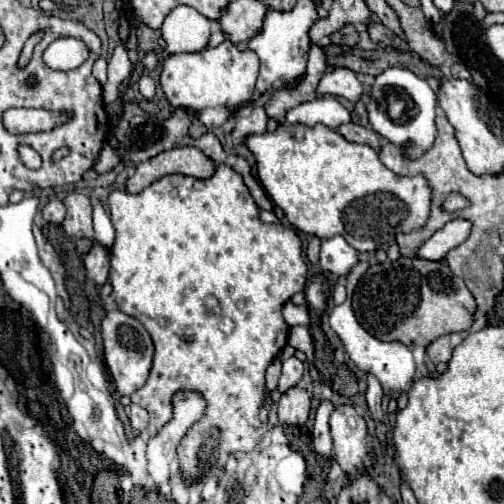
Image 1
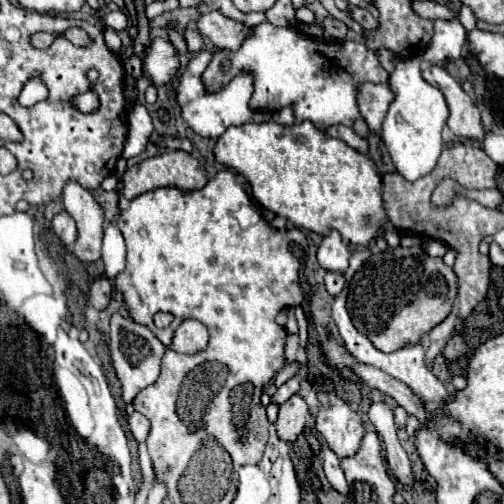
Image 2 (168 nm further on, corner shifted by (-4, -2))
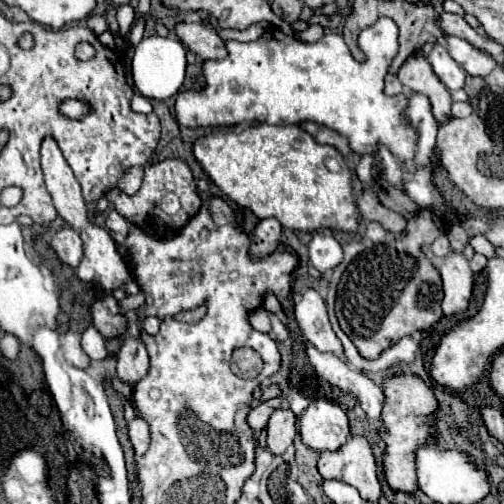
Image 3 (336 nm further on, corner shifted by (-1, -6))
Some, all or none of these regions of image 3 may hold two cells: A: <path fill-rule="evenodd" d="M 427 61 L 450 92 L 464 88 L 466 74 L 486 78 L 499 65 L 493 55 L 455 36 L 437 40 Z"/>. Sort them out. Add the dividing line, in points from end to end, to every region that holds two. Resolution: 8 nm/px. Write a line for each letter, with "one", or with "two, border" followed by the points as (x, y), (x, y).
A: two, border (443, 39), (448, 53), (466, 73)

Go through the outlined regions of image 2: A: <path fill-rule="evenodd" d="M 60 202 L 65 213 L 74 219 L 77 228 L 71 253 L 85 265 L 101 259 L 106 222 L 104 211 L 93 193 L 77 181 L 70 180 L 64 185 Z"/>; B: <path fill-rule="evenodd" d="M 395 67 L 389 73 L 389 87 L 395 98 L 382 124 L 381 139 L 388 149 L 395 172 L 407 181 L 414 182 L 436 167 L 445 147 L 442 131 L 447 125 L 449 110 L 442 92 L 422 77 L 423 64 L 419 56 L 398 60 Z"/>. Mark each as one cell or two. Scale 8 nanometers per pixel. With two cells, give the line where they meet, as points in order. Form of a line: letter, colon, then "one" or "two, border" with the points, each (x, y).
A: one
B: one

